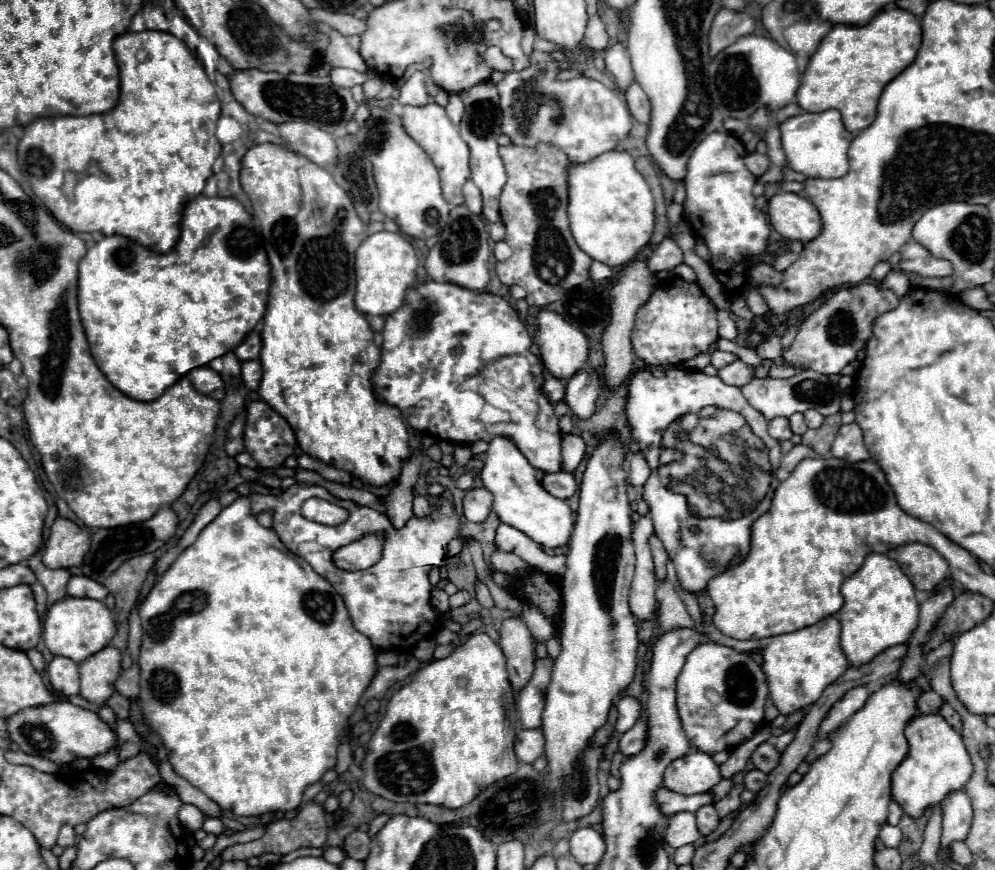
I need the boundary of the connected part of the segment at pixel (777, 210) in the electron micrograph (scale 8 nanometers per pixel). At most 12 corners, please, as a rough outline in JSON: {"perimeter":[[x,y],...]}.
{"perimeter":[[775,194],[769,220],[787,240],[821,232],[817,208],[799,194]]}

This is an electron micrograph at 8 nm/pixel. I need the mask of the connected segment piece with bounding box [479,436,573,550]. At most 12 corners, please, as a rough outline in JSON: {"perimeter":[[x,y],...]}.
{"perimeter":[[507,436],[485,452],[493,512],[543,548],[567,546],[573,512],[545,492]]}

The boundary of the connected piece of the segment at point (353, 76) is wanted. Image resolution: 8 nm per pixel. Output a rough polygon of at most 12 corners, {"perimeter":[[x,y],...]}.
{"perimeter":[[333,68],[331,80],[343,88],[365,84],[371,70],[357,72],[347,68]]}

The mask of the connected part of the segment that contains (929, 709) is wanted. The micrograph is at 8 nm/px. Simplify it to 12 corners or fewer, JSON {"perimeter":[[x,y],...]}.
{"perimeter":[[925,688],[917,698],[921,714],[939,712],[943,698]]}

